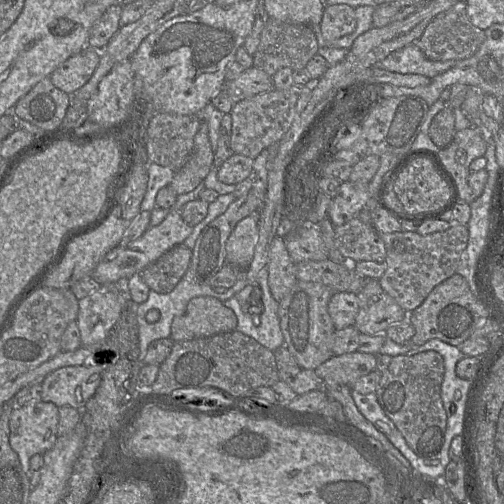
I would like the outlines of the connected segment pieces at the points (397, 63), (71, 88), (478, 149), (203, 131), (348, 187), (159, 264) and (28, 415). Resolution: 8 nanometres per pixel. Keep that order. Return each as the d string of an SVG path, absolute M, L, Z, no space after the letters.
M416 44L392 52L373 67L400 74L419 74L430 78L453 68L460 60L431 61Z
M86 47L63 62L51 75L53 85L68 95L82 88L100 62L100 50Z
M469 127L456 131L452 142L447 147L441 148L437 153L441 162L456 182L460 200L465 203L470 204L476 199L474 198L472 190L468 184L468 177L471 173L469 165L474 159L484 156L486 149L487 135L483 135L480 128Z
M200 121L195 135L193 152L188 161L174 173L169 186L178 195L194 190L202 182L213 166L214 152L211 148L208 124Z
M345 181L340 184L328 208L328 219L334 227L341 226L366 206L369 199L369 183Z
M183 243L177 245L146 266L141 277L149 289L168 293L174 289L190 266L192 250Z
M29 401L22 406L15 406L9 420L9 441L17 453L22 469L29 481L32 478L30 459L35 454L44 454L50 450L57 439L59 408L52 402Z

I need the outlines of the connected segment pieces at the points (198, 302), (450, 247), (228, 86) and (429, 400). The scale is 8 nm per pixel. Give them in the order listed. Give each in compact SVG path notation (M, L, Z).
M213 296L192 298L184 314L172 320L170 338L174 342L209 337L235 331L235 313Z
M455 224L442 232L420 235L418 232L378 232L386 248L386 271L379 279L382 289L405 311L413 311L422 304L435 286L456 270L465 250L469 231L467 225Z
M256 67L247 69L231 82L225 81L223 87L234 103L273 89L272 76Z
M432 350L413 356L392 357L388 368L380 377L376 389L377 400L400 431L408 446L423 458L435 457L440 451L447 425L447 415L441 399L441 384L444 377L444 360Z

